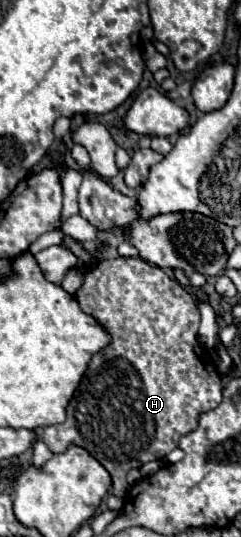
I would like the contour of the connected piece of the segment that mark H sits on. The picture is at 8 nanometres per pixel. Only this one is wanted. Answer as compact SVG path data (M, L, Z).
M141 257L101 261L85 273L85 283L75 293L75 299L87 315L95 317L99 325L107 329L111 343L93 357L91 369L85 371L73 399L67 405L65 423L45 427L41 441L45 441L53 453L63 453L71 443L85 447L111 473L113 495L127 497L127 471L141 467L147 461L165 459L183 435L197 429L199 415L221 403L221 375L215 361L211 357L207 359L205 349L197 341L197 301L161 267L151 265Z

